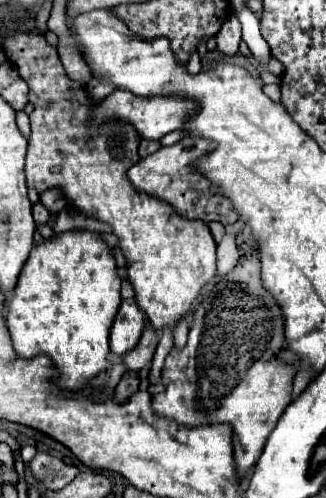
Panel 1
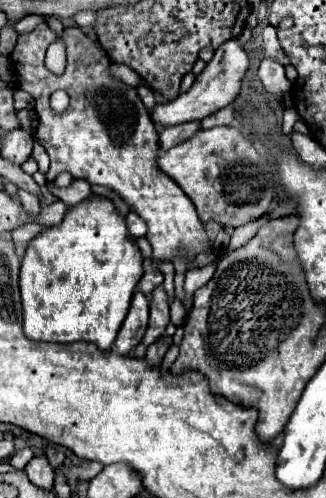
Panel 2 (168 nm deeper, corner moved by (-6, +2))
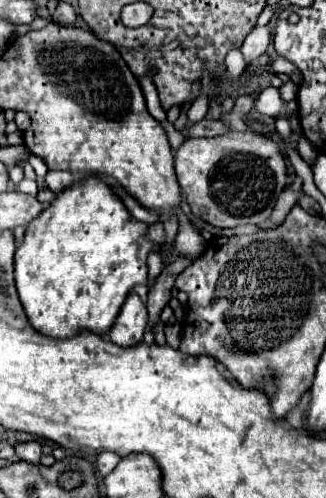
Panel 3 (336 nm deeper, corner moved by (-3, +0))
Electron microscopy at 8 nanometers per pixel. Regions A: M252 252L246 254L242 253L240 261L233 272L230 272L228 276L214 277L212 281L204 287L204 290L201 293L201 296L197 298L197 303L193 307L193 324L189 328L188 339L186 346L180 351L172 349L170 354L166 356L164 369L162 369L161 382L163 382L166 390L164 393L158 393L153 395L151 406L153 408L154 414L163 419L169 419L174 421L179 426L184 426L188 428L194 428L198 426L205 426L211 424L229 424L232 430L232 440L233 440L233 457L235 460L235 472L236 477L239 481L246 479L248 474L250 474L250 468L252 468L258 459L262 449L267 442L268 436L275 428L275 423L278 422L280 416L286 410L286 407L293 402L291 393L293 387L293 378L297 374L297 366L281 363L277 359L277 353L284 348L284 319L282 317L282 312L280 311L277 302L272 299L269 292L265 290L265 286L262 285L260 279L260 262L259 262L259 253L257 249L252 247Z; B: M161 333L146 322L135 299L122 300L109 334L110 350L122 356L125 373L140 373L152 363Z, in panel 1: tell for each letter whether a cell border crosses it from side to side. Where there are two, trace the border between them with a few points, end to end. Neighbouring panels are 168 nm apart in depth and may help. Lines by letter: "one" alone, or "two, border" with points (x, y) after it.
A: one
B: two, border (146, 322), (136, 345), (123, 357)

